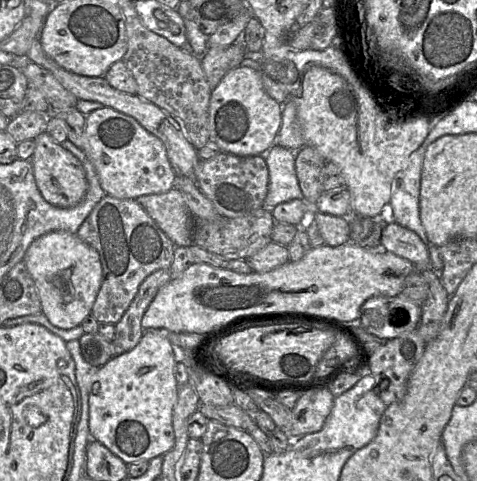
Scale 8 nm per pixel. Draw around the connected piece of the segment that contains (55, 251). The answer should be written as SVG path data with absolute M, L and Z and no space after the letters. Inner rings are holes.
M53 231L34 240L24 262L32 276L41 301L41 312L61 329L73 329L91 314L102 283L100 255L76 234Z

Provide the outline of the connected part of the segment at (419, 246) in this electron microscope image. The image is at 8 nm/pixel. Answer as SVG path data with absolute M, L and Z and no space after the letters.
M396 222L384 226L380 245L386 251L409 260L417 268L416 271L432 269L427 245L415 232Z

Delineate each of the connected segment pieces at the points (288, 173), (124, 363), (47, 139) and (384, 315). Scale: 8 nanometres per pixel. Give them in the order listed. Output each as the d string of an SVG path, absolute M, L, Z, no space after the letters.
M276 145L270 150L265 161L269 183L263 207L272 211L280 203L303 199L295 171L295 152Z
M146 330L132 350L112 357L103 366L91 369L86 375L90 438L102 443L127 465L164 456L174 446L173 410L178 398L175 367L179 357L178 351L167 337L167 332L170 331Z
M46 131L38 135L34 141L35 150L30 161L33 165L36 185L43 198L56 207L70 208L77 205L82 201L88 189L83 164Z
M402 294L391 297L375 296L364 302L355 324L368 334L392 339L417 329L421 315L421 303Z

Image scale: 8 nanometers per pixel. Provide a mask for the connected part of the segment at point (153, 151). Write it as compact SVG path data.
M103 106L86 115L84 149L95 167L100 185L107 195L134 199L167 192L176 186L176 174L163 142L136 119Z

